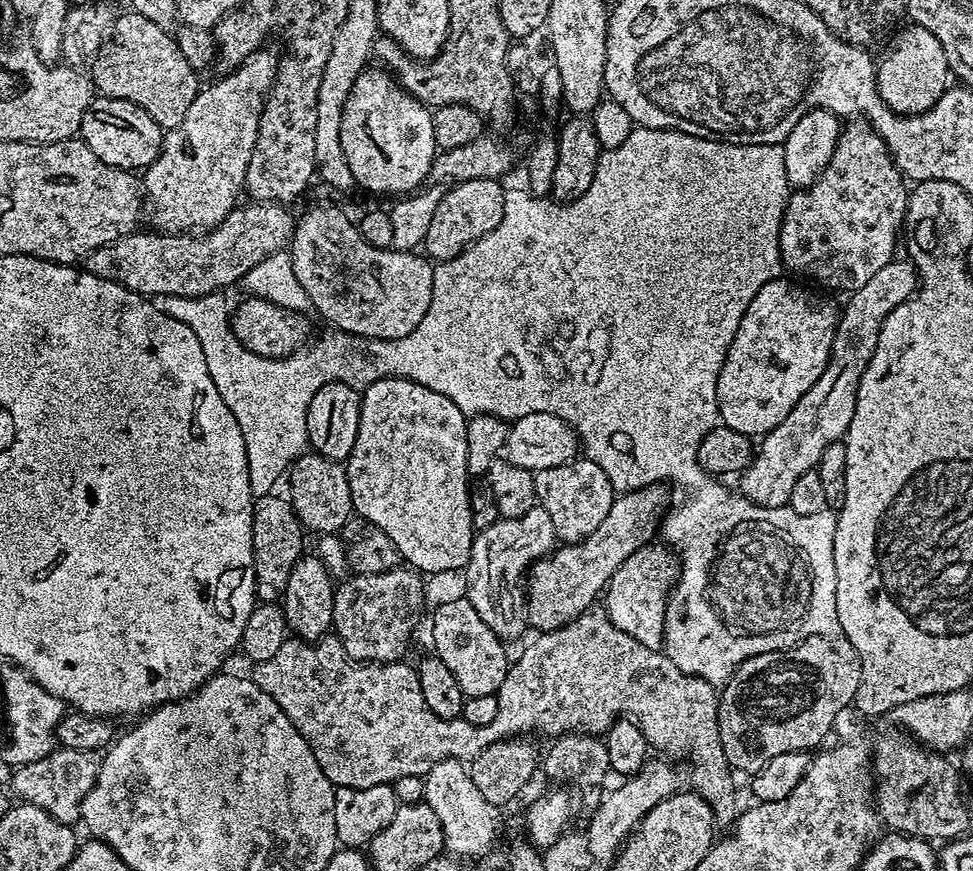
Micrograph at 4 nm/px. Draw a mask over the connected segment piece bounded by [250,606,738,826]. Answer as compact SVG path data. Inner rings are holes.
M600 606L589 608L587 612L583 612L582 615L578 618L574 618L566 626L555 628L550 632L540 632L537 637L537 640L521 654L520 661L518 661L517 664L516 661L509 663L506 678L495 694L498 698L498 714L494 717L494 722L490 722L489 724L471 724L470 722L463 720L463 718L459 720L438 718L438 714L434 714L434 710L430 710L426 706L426 698L422 698L422 686L418 682L418 674L413 665L408 665L408 662L374 664L371 662L349 660L346 650L340 645L340 642L336 639L335 635L332 634L325 636L323 640L315 642L309 642L299 638L289 638L272 657L266 658L266 662L257 664L251 669L253 672L250 672L250 679L258 686L258 690L266 690L266 694L270 694L270 698L274 698L274 702L278 702L278 706L282 706L286 718L290 718L290 722L294 722L298 734L302 734L302 738L306 738L310 750L314 750L314 758L318 758L318 766L322 766L322 774L326 774L326 778L330 778L330 782L336 788L365 788L366 786L382 786L383 784L395 785L396 781L406 778L407 776L423 778L427 775L432 766L438 762L442 762L444 759L471 762L475 760L476 757L480 756L482 750L486 750L491 744L494 744L499 740L520 738L525 734L532 734L528 733L532 731L536 731L540 736L550 736L549 738L566 736L570 732L582 732L585 736L603 737L608 729L612 727L612 723L615 720L631 718L635 720L636 725L642 729L644 737L648 739L649 745L651 745L655 751L656 748L660 751L657 753L663 754L673 761L680 760L683 756L692 756L691 791L696 792L697 795L708 803L710 810L712 811L712 819L716 821L717 825L731 825L733 821L735 821L738 815L738 807L736 808L735 780L737 777L734 775L734 770L728 764L726 750L722 750L722 738L720 737L720 731L718 730L718 710L720 709L720 701L718 699L717 689L712 684L697 676L687 676L685 672L678 670L678 666L674 666L674 662L670 657L665 656L663 651L655 652L654 650L650 650L646 646L642 646L642 642L630 638L630 634L618 630L618 626L614 626L614 622L610 622L607 611Z

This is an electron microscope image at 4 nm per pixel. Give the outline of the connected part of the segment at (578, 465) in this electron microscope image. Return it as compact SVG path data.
M577 458L562 466L550 466L550 470L538 470L532 481L536 487L536 498L539 507L550 514L554 522L557 541L564 544L579 544L598 526L602 526L602 518L610 514L610 506L614 499L612 483L606 478L606 470L593 460Z

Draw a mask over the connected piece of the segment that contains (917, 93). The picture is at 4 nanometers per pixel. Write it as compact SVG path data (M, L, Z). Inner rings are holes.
M909 23L907 27L901 27L887 37L888 45L876 60L876 89L890 110L901 116L915 116L933 108L938 98L948 91L950 73L938 38L917 24Z

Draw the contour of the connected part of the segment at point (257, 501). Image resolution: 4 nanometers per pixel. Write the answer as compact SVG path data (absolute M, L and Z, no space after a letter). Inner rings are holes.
M258 496L252 501L252 553L256 599L265 604L277 603L283 597L286 582L290 582L290 570L294 570L294 566L306 552L306 529L292 508L292 501L280 496Z

